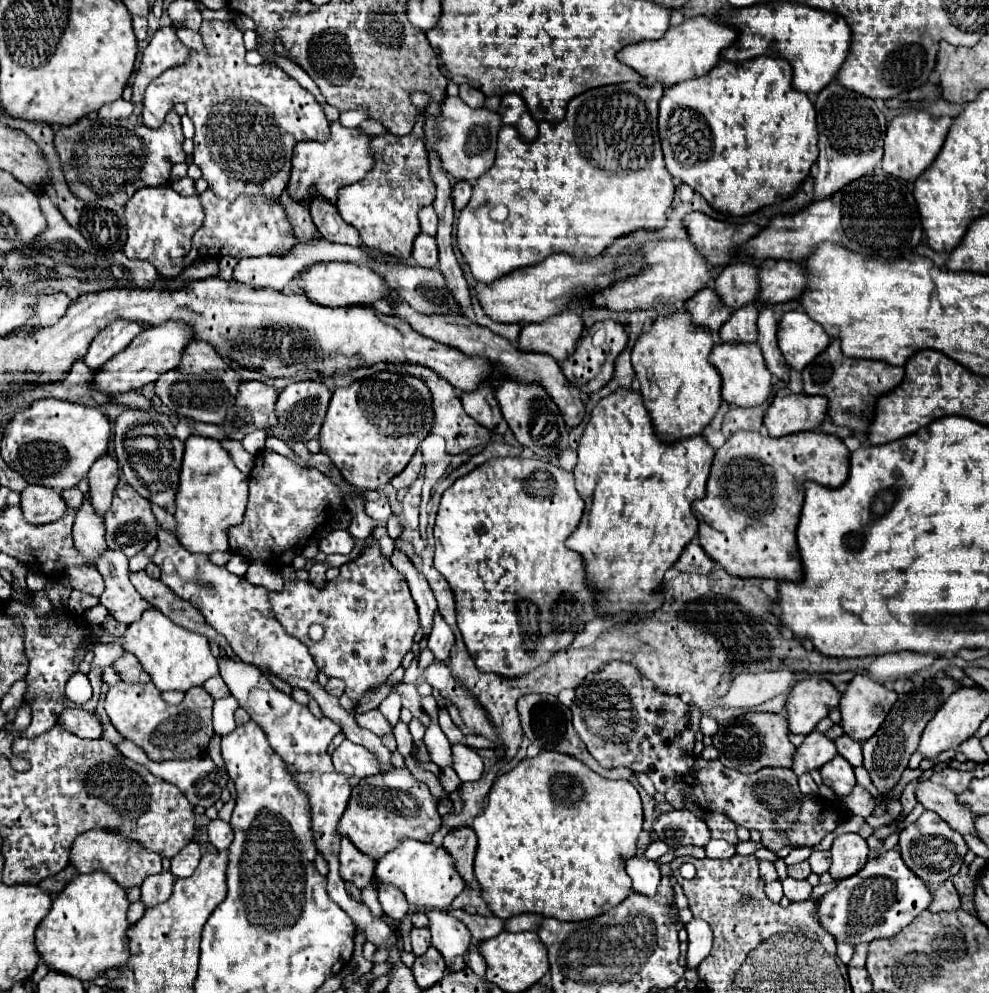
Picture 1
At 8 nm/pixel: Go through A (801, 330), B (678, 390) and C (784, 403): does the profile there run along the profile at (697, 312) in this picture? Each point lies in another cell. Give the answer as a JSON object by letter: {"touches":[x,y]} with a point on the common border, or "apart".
{"A":"apart","B":{"touches":[697,324]},"C":"apart"}

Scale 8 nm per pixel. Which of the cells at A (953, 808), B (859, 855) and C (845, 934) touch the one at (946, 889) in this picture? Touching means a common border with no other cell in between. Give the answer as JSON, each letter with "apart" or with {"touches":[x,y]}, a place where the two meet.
{"A":"apart","B":"apart","C":{"touches":[932,898]}}

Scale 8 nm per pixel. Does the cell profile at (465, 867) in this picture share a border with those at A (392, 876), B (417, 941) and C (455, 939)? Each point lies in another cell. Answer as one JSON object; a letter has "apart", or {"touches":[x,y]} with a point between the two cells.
{"A":{"touches":[453,864]},"B":"apart","C":"apart"}

